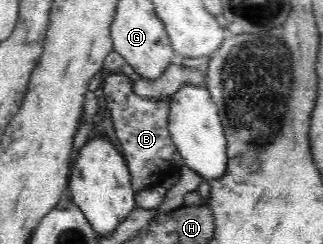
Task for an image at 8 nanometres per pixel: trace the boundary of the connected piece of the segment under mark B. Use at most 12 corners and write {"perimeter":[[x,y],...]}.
{"perimeter":[[107,74],[111,123],[136,193],[184,162],[169,135],[169,96],[139,97]]}

